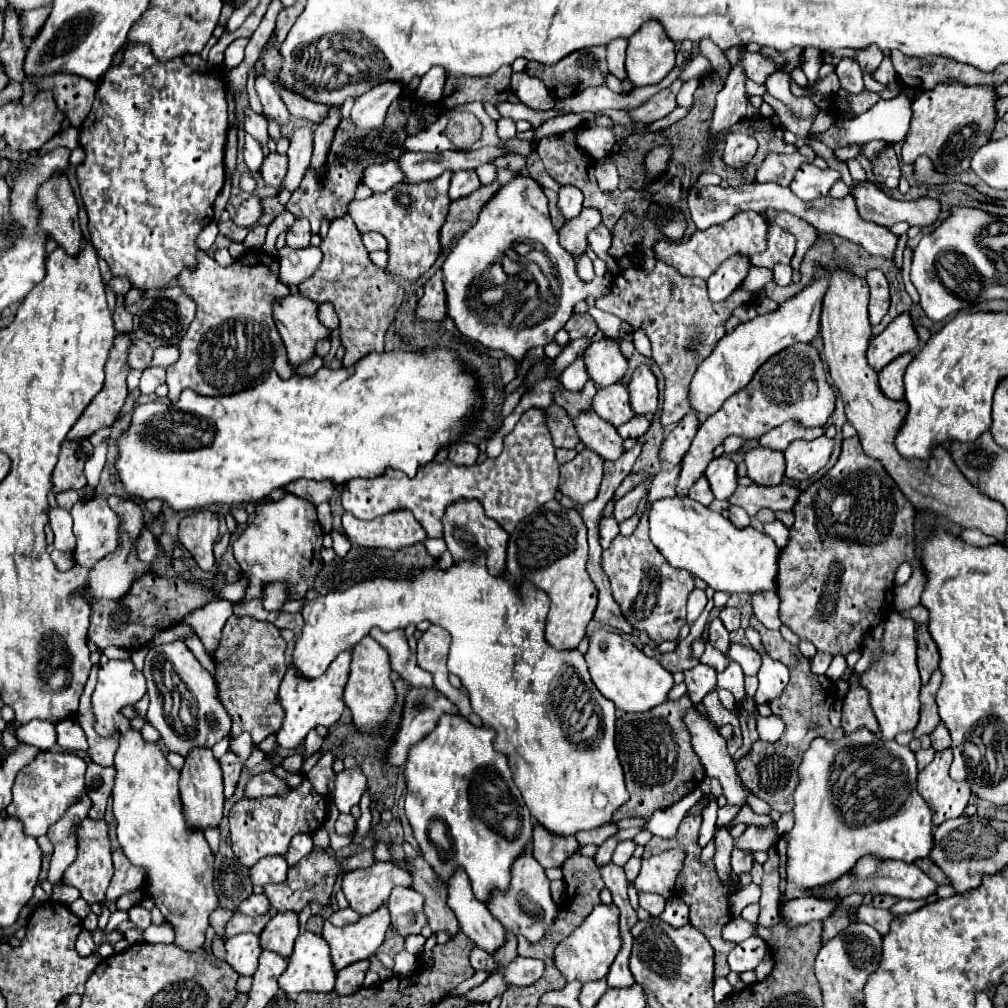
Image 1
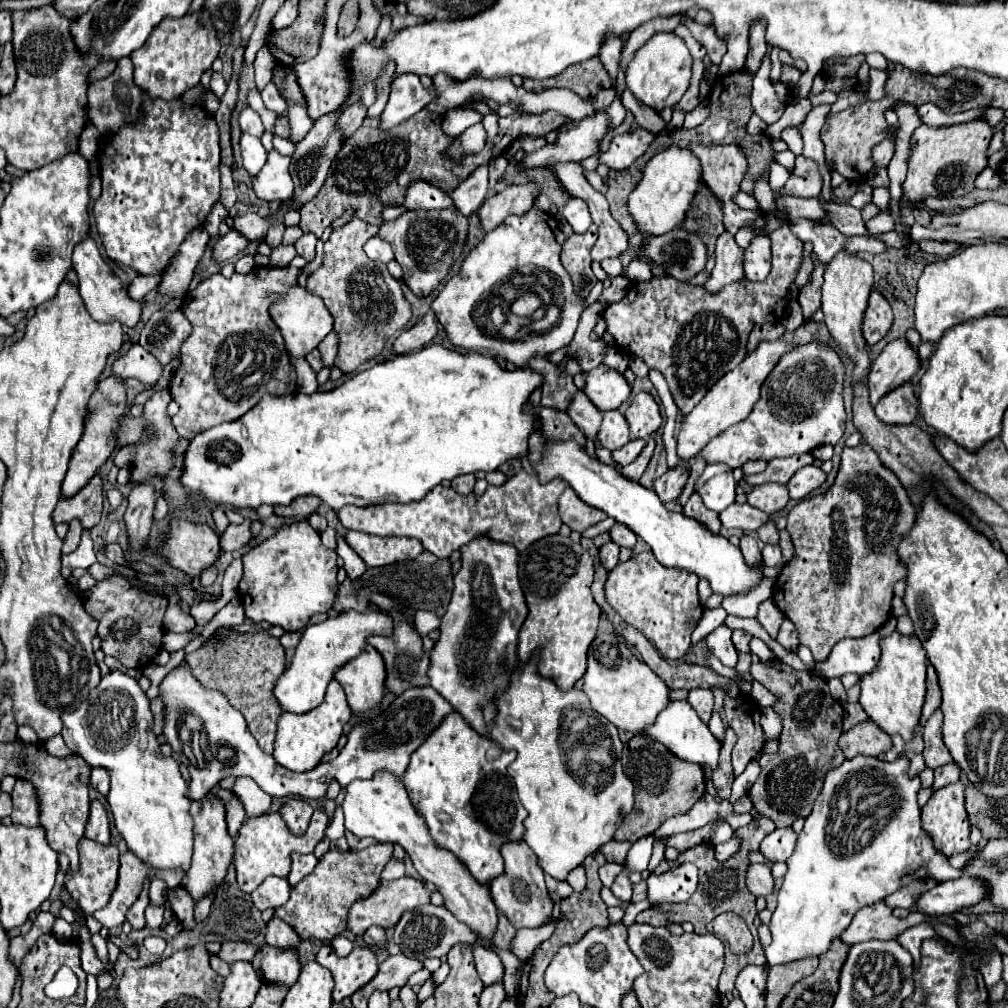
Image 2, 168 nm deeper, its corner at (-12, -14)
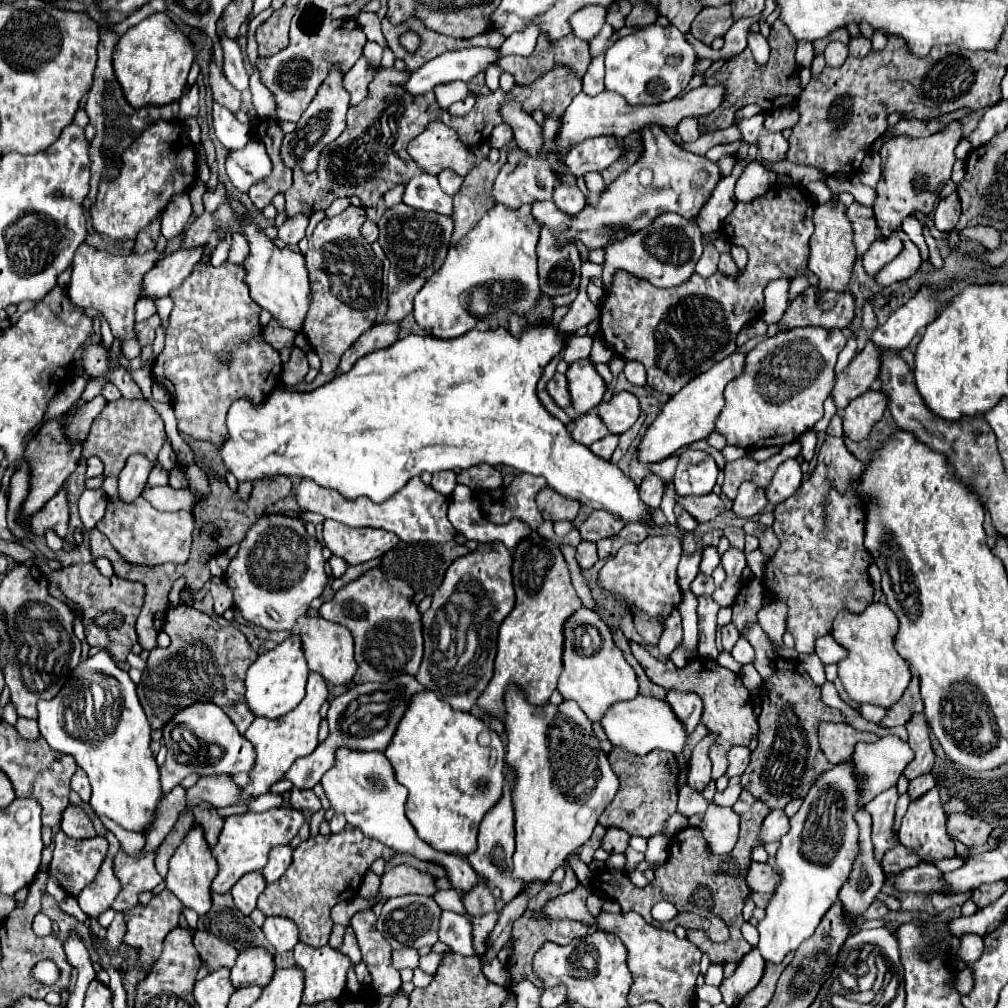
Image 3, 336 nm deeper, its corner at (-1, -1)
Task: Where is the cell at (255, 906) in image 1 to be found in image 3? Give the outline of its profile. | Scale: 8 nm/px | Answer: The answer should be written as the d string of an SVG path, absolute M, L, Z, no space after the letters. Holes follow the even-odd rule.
M280 917L266 919L262 931L264 931L266 939L270 941L270 945L276 949L276 953L292 951L296 947L296 943L300 941L298 927L290 919L280 919Z

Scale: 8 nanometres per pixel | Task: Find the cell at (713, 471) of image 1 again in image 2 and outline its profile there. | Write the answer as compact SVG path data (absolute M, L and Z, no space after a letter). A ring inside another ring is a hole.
M711 464L695 482L695 492L701 494L703 504L713 512L721 514L735 502L735 478L733 468L727 464Z

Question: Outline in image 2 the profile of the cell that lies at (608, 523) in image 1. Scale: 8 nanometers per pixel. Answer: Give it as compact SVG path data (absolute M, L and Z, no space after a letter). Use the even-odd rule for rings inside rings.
M607 542L605 546L599 548L599 558L601 558L601 562L605 564L607 570L613 570L615 564L619 562L619 550L621 548L617 544L613 544L613 542Z

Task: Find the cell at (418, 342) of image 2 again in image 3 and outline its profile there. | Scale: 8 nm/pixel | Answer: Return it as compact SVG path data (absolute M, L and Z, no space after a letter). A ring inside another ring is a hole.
M386 323L386 325L374 325L368 331L364 331L360 335L360 339L342 355L340 365L336 369L336 375L346 373L360 357L378 351L378 349L386 349L390 347L394 341L398 339L398 325L394 323Z

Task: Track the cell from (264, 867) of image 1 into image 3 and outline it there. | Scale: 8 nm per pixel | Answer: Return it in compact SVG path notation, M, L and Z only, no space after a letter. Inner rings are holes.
M246 873L244 877L240 877L240 881L232 887L232 897L234 897L234 905L238 911L242 911L244 915L250 915L256 909L256 899L258 895L264 891L266 883L264 877L260 873Z

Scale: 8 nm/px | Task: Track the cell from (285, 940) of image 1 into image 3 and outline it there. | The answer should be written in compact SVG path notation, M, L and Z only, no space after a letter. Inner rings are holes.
M262 947L244 949L238 955L236 965L230 969L230 981L232 981L234 989L250 987L250 985L266 987L266 983L272 979L272 975L274 975L274 959Z

